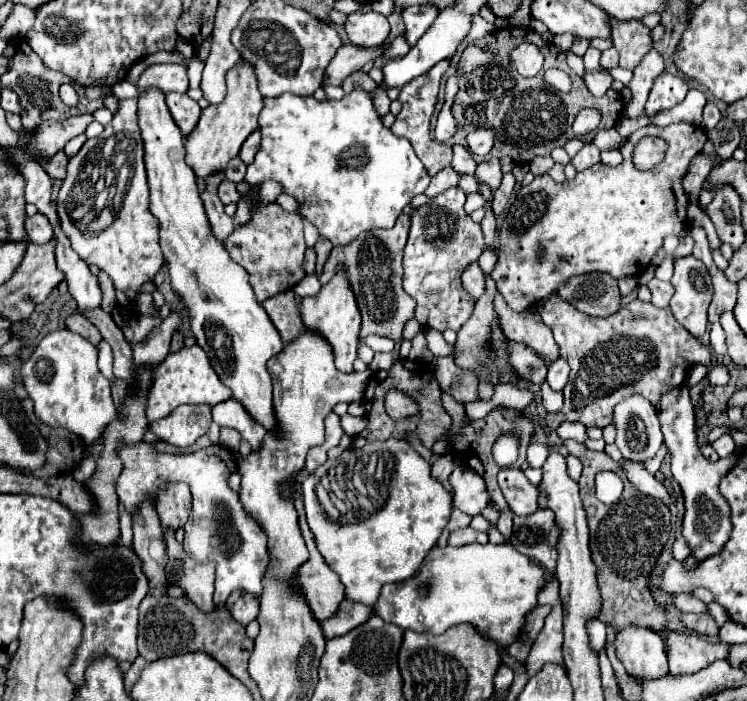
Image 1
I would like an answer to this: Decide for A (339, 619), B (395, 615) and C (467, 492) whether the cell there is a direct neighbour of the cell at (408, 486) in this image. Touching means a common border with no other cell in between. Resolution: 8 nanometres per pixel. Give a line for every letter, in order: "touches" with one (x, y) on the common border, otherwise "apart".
A: touches (359, 603)
B: touches (405, 578)
C: touches (451, 500)

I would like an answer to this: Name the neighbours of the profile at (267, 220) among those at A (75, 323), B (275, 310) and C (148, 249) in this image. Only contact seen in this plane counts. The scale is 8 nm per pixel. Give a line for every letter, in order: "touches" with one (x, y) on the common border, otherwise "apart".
A: apart
B: touches (277, 294)
C: apart

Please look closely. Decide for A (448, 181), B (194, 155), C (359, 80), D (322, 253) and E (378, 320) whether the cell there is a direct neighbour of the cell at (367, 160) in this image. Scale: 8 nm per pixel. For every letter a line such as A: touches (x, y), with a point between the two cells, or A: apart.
A: touches (428, 184)
B: touches (259, 114)
C: touches (360, 88)
D: touches (327, 239)
E: touches (368, 231)

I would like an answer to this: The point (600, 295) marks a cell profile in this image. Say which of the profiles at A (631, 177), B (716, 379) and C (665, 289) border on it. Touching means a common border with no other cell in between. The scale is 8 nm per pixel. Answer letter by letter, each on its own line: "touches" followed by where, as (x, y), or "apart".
A: touches (588, 273)
B: apart
C: apart

